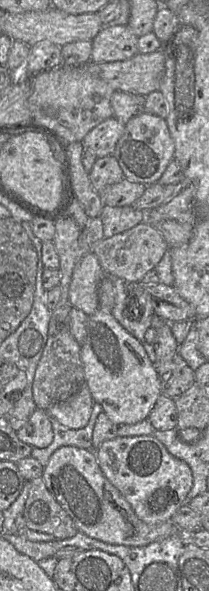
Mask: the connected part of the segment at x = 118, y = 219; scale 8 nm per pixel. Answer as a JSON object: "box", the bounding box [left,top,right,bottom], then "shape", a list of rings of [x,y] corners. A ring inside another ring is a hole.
{"box":[100,205,146,238],"shape":[[[104,205],[100,214],[104,238],[111,238],[144,222],[146,212],[132,206]]]}

